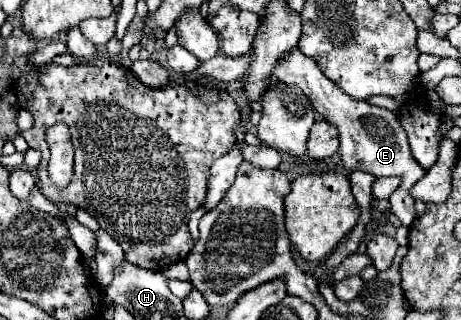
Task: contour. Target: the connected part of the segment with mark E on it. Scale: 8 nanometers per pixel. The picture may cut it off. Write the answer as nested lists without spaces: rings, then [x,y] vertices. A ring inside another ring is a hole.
[[[298,48],[279,62],[277,68],[272,71],[272,76],[287,85],[298,86],[310,98],[314,110],[320,116],[324,116],[324,120],[338,126],[340,130],[340,152],[338,154],[340,154],[342,166],[348,172],[360,170],[376,178],[398,176],[402,180],[402,184],[388,198],[390,212],[396,214],[404,226],[410,226],[416,220],[414,198],[410,196],[410,188],[426,174],[426,170],[422,170],[422,166],[414,162],[406,132],[400,120],[396,118],[396,114],[386,108],[372,106],[366,100],[352,100],[330,78],[326,78],[326,74],[320,70],[314,59],[304,56]]]

